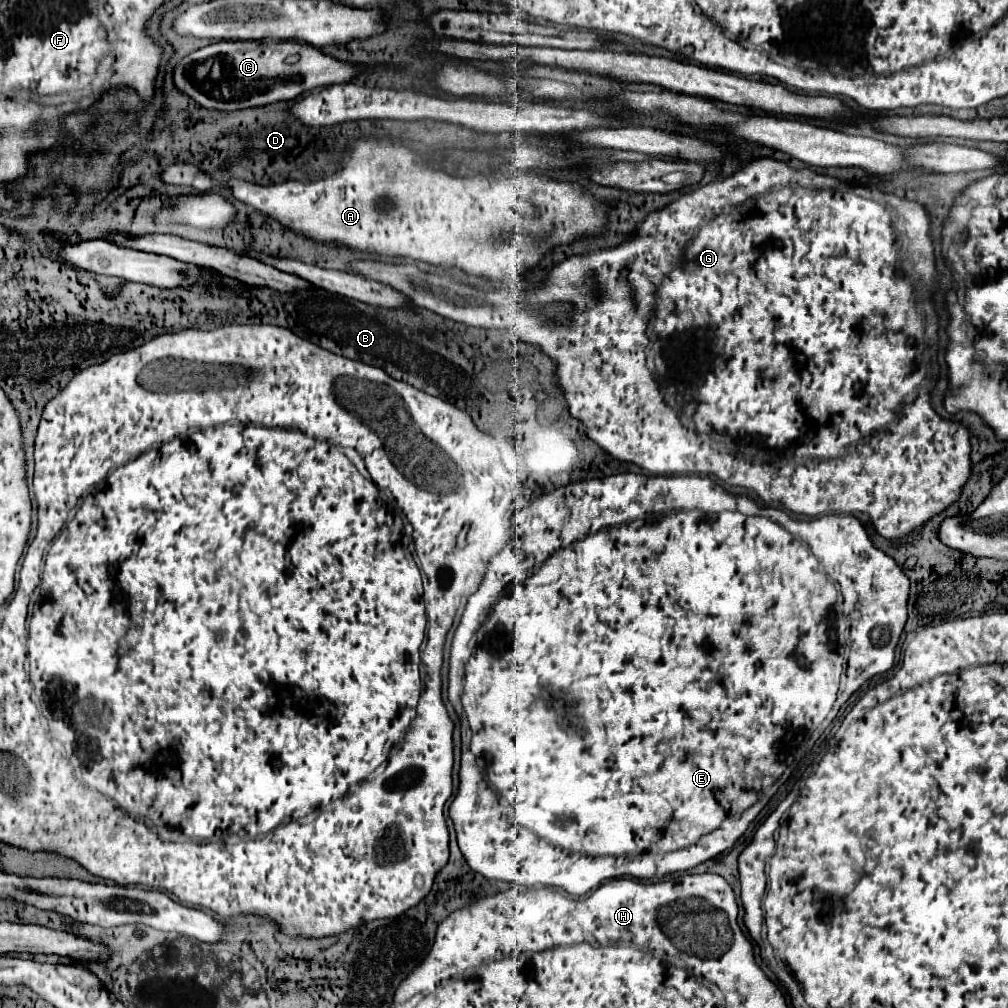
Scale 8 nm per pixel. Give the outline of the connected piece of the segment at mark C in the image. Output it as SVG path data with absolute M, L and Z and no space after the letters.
M214 42L188 56L184 56L174 72L174 86L196 100L204 108L214 110L244 110L268 106L280 100L294 100L296 96L314 88L348 82L356 68L338 62L318 48L300 42Z

